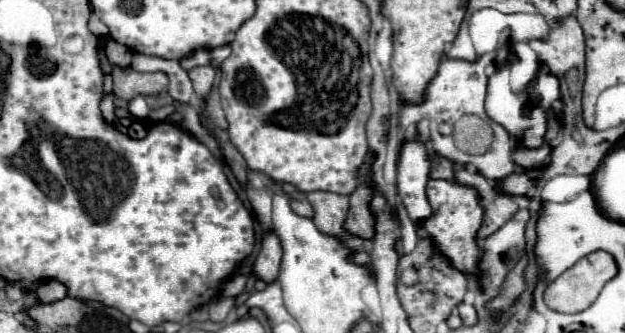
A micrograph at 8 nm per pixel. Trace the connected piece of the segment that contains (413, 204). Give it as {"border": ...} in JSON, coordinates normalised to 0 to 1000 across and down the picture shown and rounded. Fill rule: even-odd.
{"border":[[[670,414],[661,426],[648,426],[635,492],[635,583],[664,673],[674,673],[693,643],[680,589],[683,541],[686,474],[680,456],[680,432]]]}

